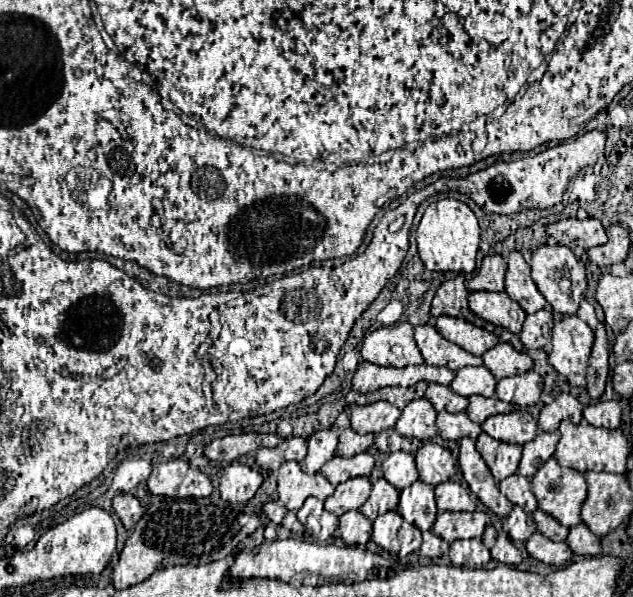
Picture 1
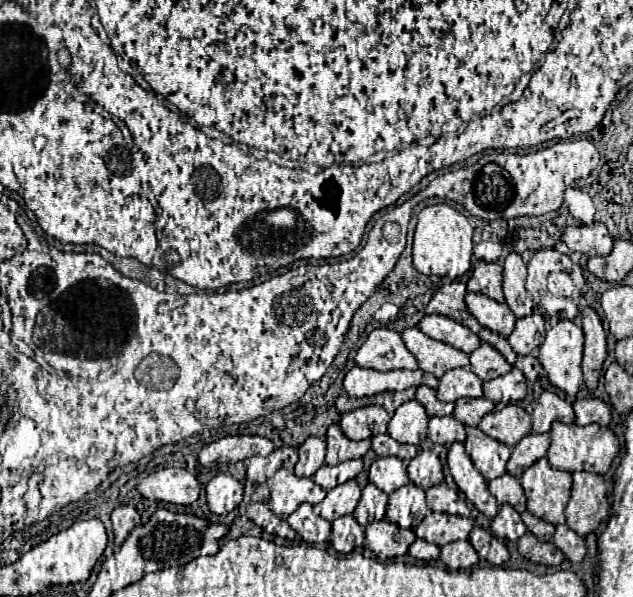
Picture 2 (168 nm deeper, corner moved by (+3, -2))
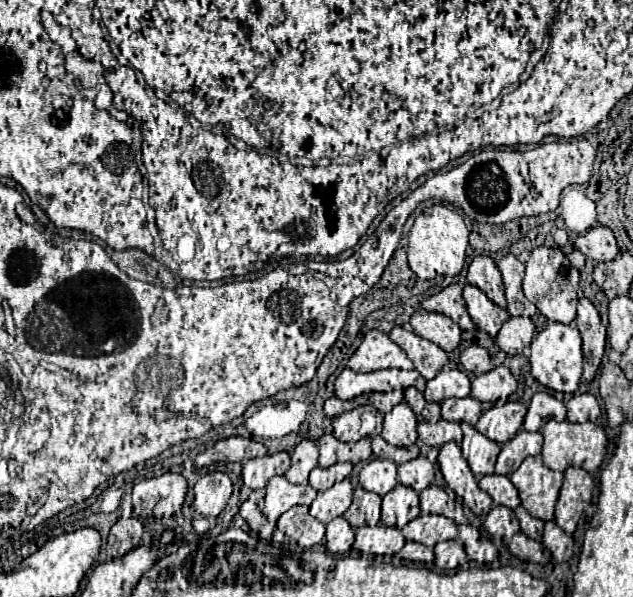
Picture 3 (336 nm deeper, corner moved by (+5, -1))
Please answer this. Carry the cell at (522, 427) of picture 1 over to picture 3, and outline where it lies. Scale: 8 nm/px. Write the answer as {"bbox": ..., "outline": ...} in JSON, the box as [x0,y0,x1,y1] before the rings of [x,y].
{"bbox":[476,401,526,443],"outline":[[[518,401],[496,405],[482,413],[476,429],[496,443],[510,441],[522,427],[526,417],[526,407]]]}

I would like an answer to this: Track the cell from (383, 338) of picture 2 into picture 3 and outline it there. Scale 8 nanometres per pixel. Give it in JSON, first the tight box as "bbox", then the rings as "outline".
{"bbox":[348,329,414,373],"outline":[[[372,329],[370,333],[364,335],[360,347],[350,357],[348,367],[366,373],[366,371],[388,369],[388,367],[414,369],[414,363],[394,341],[390,341],[388,333]]]}

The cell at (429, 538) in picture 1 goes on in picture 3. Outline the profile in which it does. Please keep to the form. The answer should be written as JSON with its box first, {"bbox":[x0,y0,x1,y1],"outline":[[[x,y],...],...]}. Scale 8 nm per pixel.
{"bbox":[398,541,434,563],"outline":[[[408,541],[400,553],[398,553],[402,559],[410,559],[410,561],[420,561],[420,563],[432,563],[434,561],[434,551],[422,543],[416,543],[416,541]]]}

